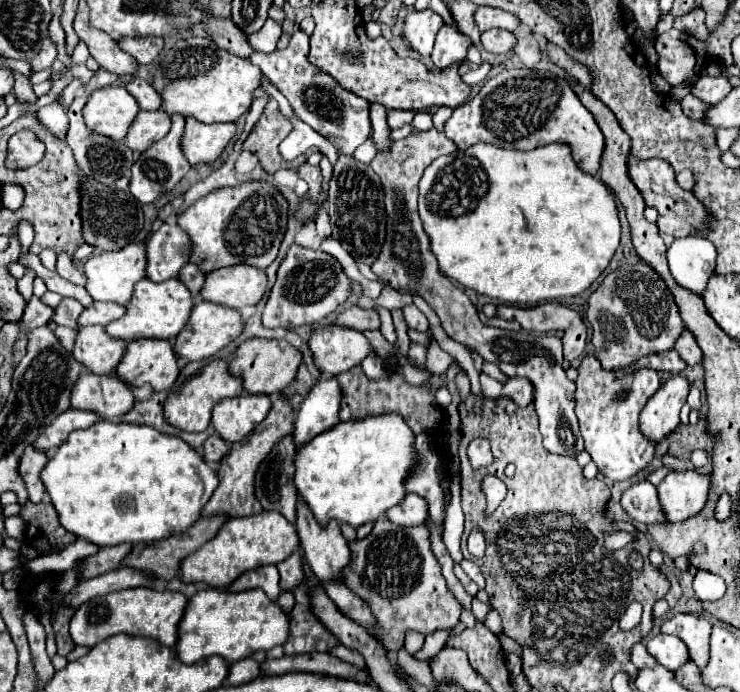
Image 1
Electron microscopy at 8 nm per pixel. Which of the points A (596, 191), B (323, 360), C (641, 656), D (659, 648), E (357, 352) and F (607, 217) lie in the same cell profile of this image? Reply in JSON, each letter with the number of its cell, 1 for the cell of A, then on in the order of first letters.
{"A":1,"B":2,"C":3,"D":4,"E":2,"F":1}

